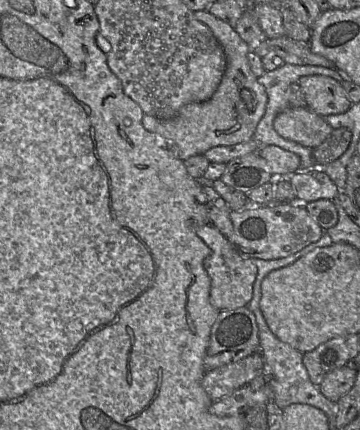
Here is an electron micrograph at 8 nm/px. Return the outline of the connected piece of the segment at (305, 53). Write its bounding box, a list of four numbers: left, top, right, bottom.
[264,37,336,70]

